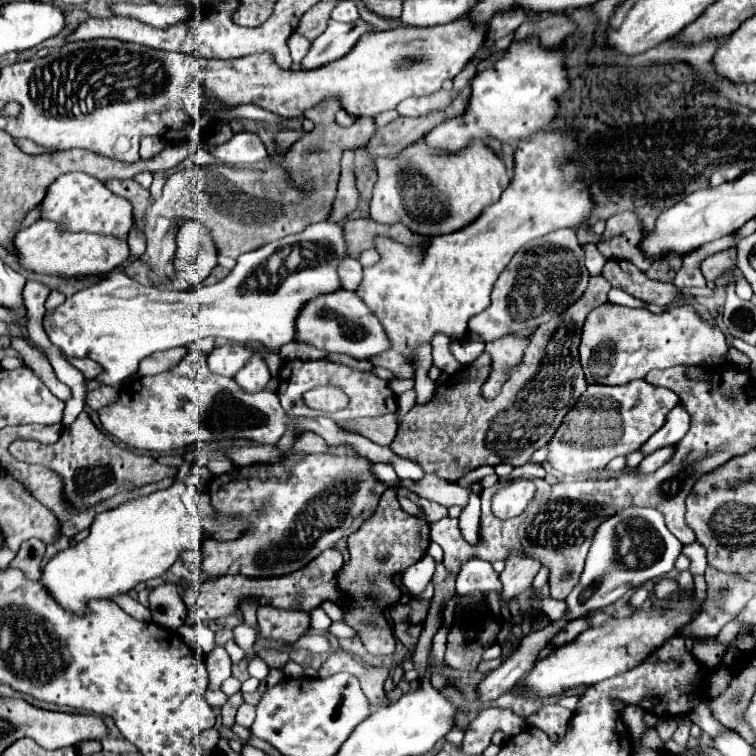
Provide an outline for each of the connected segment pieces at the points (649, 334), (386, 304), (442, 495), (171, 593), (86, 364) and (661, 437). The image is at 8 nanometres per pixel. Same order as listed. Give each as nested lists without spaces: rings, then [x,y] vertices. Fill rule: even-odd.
[[[605,303],[593,309],[585,319],[579,359],[587,383],[627,385],[629,381],[643,379],[651,369],[667,369],[683,363],[723,365],[727,349],[721,329],[703,323],[691,307],[675,307],[663,315],[653,315],[645,309]],[[681,333],[687,333],[687,337]]]
[[[539,131],[517,145],[513,159],[513,177],[501,199],[489,205],[467,227],[449,235],[431,237],[425,253],[387,237],[375,239],[381,261],[363,269],[357,295],[377,313],[393,341],[389,353],[371,359],[377,367],[393,371],[395,377],[415,377],[413,351],[421,341],[431,341],[435,333],[463,339],[469,317],[489,307],[493,283],[525,243],[561,227],[575,229],[581,245],[601,241],[599,235],[589,233],[587,221],[595,201],[591,199],[589,187],[581,181],[585,167],[577,167],[577,137],[563,131]]]
[[[425,475],[419,481],[409,481],[409,479],[399,479],[399,483],[409,489],[411,493],[435,501],[443,507],[453,507],[457,505],[459,509],[465,509],[467,501],[469,501],[469,487],[461,487],[457,483],[447,483],[445,479],[437,477],[437,475]]]
[[[171,583],[151,589],[149,611],[151,611],[153,623],[171,631],[177,631],[187,619],[187,609],[179,595],[179,589],[177,585],[171,585]]]
[[[65,355],[65,359],[67,359],[75,369],[79,369],[79,371],[85,375],[85,379],[95,379],[95,377],[101,373],[101,365],[97,365],[97,363],[91,361],[91,359],[75,359],[75,357],[69,357],[69,355]]]
[[[677,405],[669,415],[665,425],[641,447],[641,451],[645,455],[651,455],[653,451],[667,447],[667,445],[675,445],[677,441],[681,441],[681,437],[685,437],[689,429],[689,413],[685,413],[685,409],[681,409],[681,405]]]

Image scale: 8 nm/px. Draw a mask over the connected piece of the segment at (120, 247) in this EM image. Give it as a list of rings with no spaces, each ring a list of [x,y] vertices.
[[[39,219],[31,227],[21,229],[15,237],[21,267],[55,277],[79,277],[79,275],[105,275],[129,257],[129,245],[125,239],[113,235],[97,235],[85,231],[65,231],[59,223]]]

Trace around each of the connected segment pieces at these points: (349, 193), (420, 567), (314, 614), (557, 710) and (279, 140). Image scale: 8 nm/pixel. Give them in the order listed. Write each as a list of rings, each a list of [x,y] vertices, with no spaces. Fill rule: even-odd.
[[[347,149],[347,151],[343,151],[339,193],[337,193],[337,201],[333,203],[333,213],[331,213],[329,221],[345,221],[345,219],[357,209],[359,191],[357,191],[357,187],[355,187],[353,159],[355,159],[355,149]]]
[[[425,555],[419,563],[411,565],[405,573],[403,573],[403,583],[405,587],[413,593],[413,595],[419,595],[425,585],[431,581],[435,573],[435,559],[431,555]]]
[[[317,607],[317,609],[311,611],[311,627],[313,627],[313,629],[327,631],[329,625],[331,625],[331,619],[327,617],[327,613],[325,613],[321,607]]]
[[[543,705],[539,711],[529,715],[527,725],[535,725],[545,731],[553,741],[559,741],[565,735],[571,713],[559,705]],[[561,731],[561,733],[559,733]],[[564,731],[564,733],[563,733]]]
[[[279,129],[275,133],[275,143],[281,151],[287,151],[295,141],[299,141],[303,137],[303,129]]]

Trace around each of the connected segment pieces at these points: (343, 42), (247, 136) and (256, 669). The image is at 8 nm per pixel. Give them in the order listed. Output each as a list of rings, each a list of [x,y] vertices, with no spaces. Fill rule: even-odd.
[[[329,21],[325,33],[313,41],[309,55],[303,59],[303,69],[319,69],[345,57],[355,47],[357,39],[369,29],[371,29],[369,23],[365,21],[363,23],[357,21],[353,25]]]
[[[235,133],[231,141],[219,147],[209,147],[207,143],[201,143],[203,149],[207,149],[213,157],[235,165],[235,163],[259,163],[267,159],[267,149],[261,143],[261,139],[255,133]]]
[[[253,657],[253,659],[249,661],[249,673],[251,673],[251,677],[263,681],[263,679],[269,675],[269,667],[267,667],[267,663],[261,661],[259,657]]]

